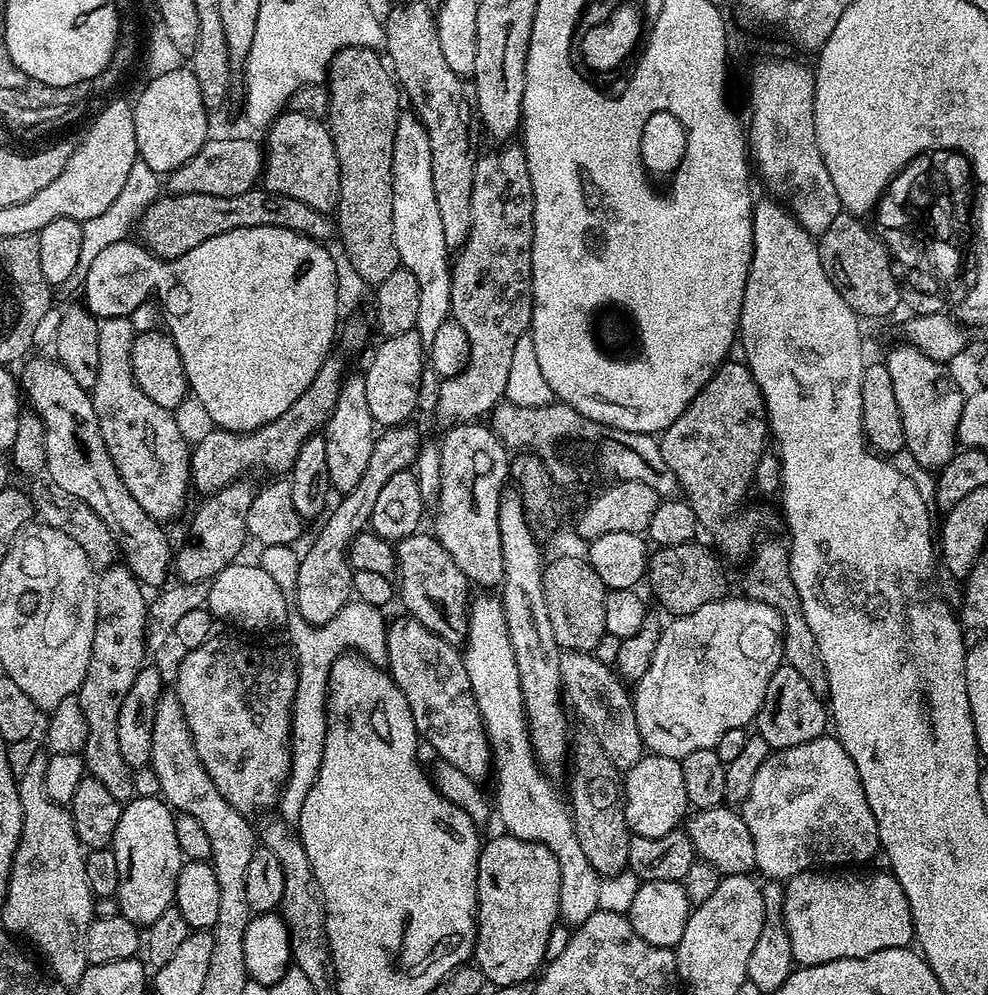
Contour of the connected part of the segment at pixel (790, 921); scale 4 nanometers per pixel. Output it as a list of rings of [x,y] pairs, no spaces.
[[[809,870],[794,874],[784,884],[784,925],[786,934],[790,936],[790,950],[793,961],[797,965],[807,966],[810,964],[825,964],[835,960],[849,960],[850,958],[866,958],[878,950],[890,950],[891,948],[907,948],[913,943],[912,915],[910,914],[910,902],[906,902],[906,894],[895,876],[888,870],[871,870],[861,876],[855,876],[852,870]]]

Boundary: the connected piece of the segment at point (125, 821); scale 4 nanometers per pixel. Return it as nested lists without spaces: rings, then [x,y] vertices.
[[[136,796],[120,809],[118,830],[110,845],[114,858],[118,858],[118,890],[114,900],[115,903],[120,903],[119,915],[125,916],[131,924],[137,926],[152,924],[164,911],[173,907],[176,899],[176,883],[182,863],[175,833],[175,820],[173,809],[169,808],[163,799],[155,796]]]

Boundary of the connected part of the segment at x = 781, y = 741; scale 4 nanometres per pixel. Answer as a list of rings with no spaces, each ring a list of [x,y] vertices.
[[[781,663],[766,686],[766,698],[758,710],[754,721],[755,731],[768,743],[769,749],[779,750],[790,746],[802,746],[814,738],[825,735],[830,724],[830,712],[825,701],[806,683],[806,678],[798,674],[789,664]]]

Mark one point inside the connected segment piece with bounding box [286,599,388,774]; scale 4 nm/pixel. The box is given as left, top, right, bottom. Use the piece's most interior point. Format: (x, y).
(359, 625)

